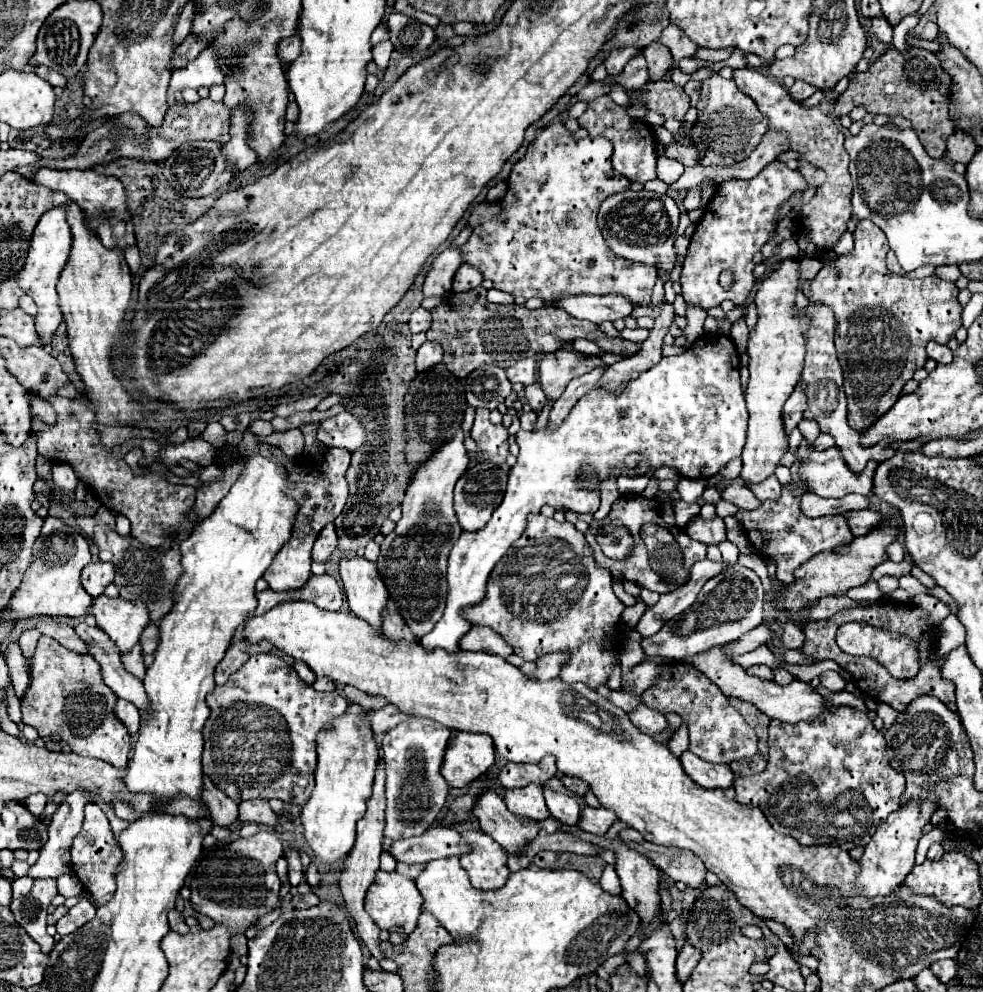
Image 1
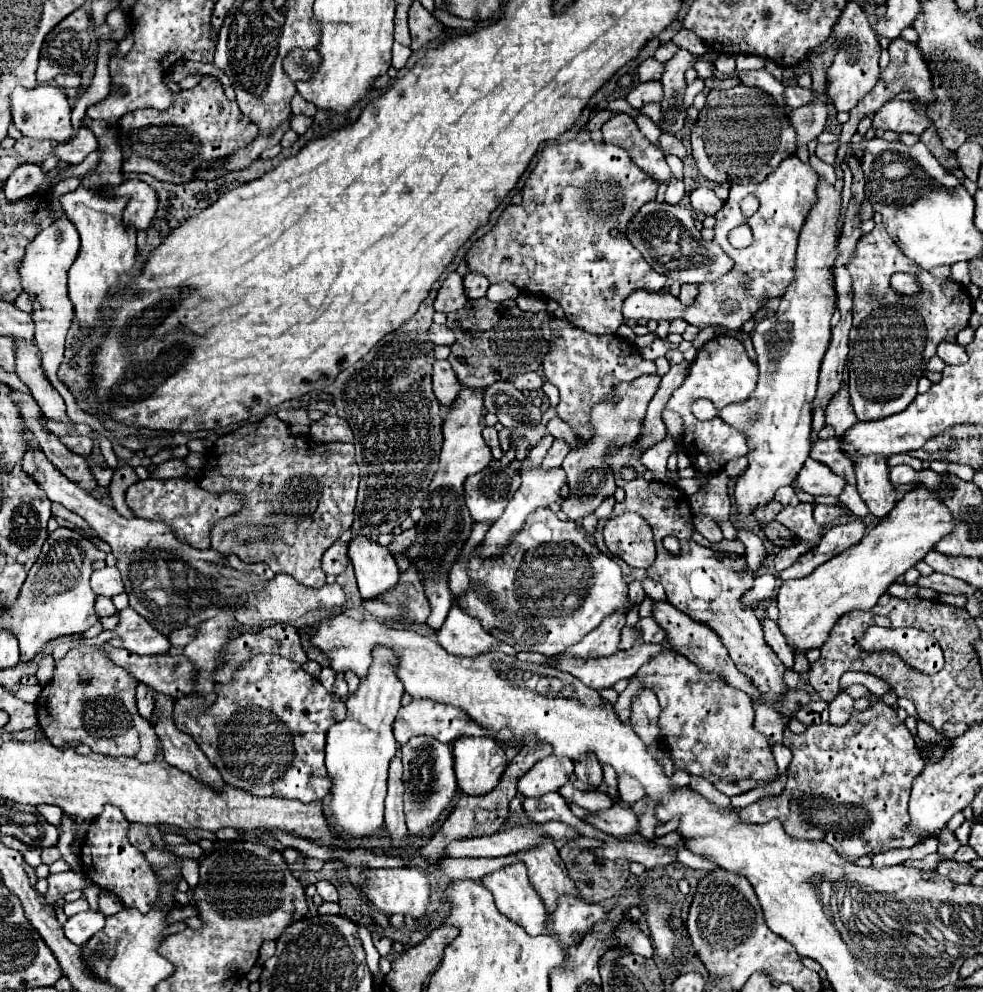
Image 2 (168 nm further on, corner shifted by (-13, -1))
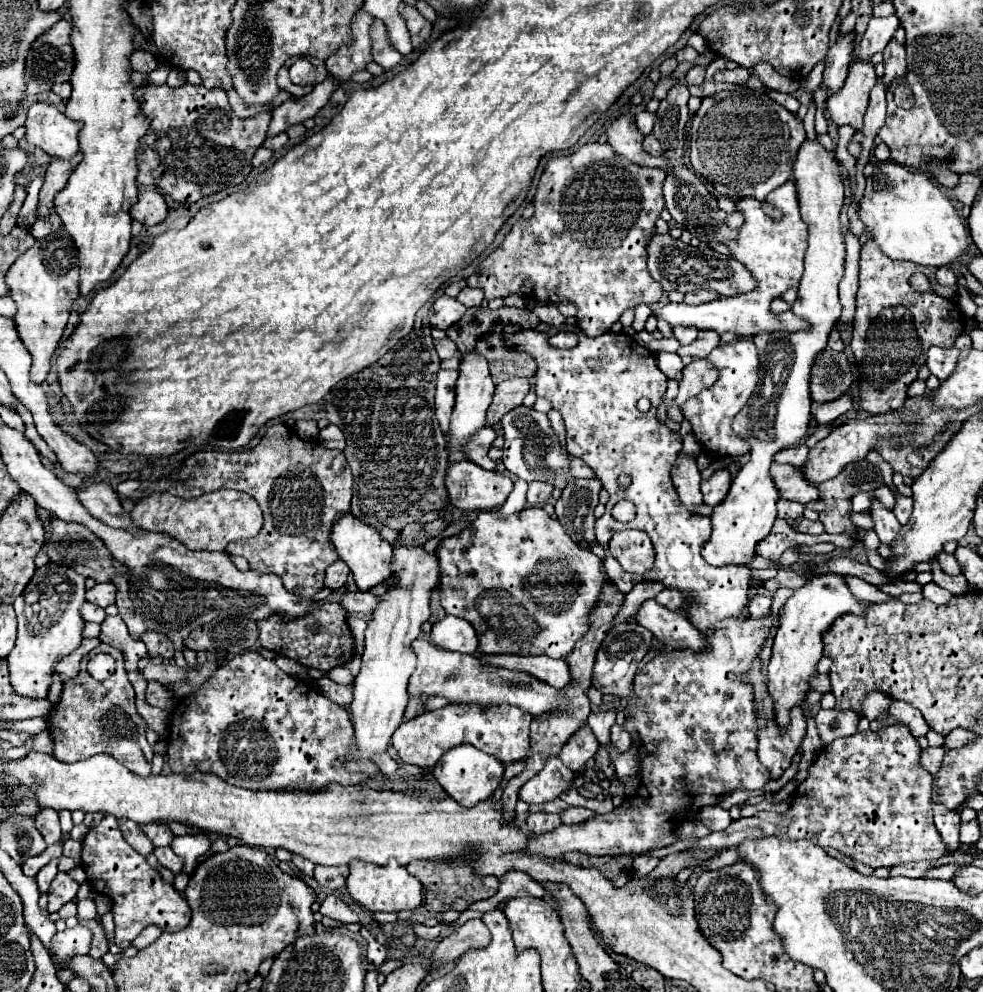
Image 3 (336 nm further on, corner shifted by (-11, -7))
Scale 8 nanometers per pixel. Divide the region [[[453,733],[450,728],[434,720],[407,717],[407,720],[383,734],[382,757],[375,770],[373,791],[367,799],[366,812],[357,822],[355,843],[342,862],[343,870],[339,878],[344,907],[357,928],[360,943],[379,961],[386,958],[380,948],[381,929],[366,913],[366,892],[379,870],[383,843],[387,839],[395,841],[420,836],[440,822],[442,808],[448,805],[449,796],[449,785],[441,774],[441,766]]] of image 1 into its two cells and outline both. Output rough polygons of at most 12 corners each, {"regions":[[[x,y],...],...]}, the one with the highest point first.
{"regions":[[[407,717],[383,734],[383,833],[440,822],[441,766],[454,731]],[[379,760],[339,887],[362,944],[384,960],[366,892],[381,864],[386,772]]]}

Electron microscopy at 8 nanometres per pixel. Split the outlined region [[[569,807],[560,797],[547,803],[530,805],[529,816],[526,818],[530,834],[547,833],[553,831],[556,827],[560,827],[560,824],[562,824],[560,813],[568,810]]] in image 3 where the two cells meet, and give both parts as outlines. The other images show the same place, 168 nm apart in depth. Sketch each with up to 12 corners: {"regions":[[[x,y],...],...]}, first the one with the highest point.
{"regions":[[[560,797],[539,805],[530,805],[529,812],[560,814],[570,806]],[[529,812],[526,821],[531,835],[560,827],[560,814]]]}

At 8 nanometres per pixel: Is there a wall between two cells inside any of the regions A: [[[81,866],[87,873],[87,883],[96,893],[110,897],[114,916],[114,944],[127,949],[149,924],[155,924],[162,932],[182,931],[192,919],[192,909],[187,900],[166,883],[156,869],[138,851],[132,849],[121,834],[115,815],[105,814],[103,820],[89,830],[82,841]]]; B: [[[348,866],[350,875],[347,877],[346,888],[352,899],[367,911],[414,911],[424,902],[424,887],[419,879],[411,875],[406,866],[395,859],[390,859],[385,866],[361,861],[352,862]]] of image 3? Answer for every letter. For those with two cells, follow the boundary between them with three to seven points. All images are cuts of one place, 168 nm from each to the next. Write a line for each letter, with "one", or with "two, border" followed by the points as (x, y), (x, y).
A: one
B: one

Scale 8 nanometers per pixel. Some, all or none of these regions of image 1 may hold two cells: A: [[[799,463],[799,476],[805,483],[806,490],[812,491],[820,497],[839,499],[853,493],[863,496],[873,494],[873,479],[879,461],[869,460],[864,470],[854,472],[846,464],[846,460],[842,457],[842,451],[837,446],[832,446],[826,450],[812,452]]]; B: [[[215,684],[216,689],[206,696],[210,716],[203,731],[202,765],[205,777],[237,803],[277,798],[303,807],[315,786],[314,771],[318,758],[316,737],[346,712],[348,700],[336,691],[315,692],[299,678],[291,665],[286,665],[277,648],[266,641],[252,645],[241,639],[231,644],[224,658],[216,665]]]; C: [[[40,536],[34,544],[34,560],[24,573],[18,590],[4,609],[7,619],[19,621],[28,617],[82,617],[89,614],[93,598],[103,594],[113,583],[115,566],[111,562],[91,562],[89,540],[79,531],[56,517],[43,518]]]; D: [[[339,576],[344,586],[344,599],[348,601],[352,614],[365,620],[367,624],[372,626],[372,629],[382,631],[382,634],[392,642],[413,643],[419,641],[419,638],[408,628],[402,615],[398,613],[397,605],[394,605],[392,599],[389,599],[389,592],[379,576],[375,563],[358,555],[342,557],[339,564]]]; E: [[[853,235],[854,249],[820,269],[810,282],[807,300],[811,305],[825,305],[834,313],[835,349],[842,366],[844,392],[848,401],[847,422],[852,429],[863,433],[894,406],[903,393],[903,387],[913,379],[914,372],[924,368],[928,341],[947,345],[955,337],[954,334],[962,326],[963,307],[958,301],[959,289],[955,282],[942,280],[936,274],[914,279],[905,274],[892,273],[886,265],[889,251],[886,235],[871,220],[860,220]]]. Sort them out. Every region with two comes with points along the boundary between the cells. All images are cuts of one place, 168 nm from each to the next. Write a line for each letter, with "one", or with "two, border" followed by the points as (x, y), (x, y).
A: one
B: two, border (277, 654), (263, 651), (252, 655), (224, 683), (216, 685)
C: two, border (90, 560), (81, 570), (80, 583), (93, 597)
D: two, border (389, 599), (382, 611), (382, 630)
E: one

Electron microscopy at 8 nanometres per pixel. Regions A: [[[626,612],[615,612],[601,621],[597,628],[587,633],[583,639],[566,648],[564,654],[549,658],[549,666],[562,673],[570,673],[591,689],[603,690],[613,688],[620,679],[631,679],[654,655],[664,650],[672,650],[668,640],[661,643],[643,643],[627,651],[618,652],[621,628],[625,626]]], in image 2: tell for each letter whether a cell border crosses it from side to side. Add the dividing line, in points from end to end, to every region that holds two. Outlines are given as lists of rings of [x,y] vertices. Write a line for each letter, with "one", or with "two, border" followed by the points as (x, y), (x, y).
A: two, border (617, 652), (615, 651), (609, 656), (595, 657), (579, 657), (564, 654)

